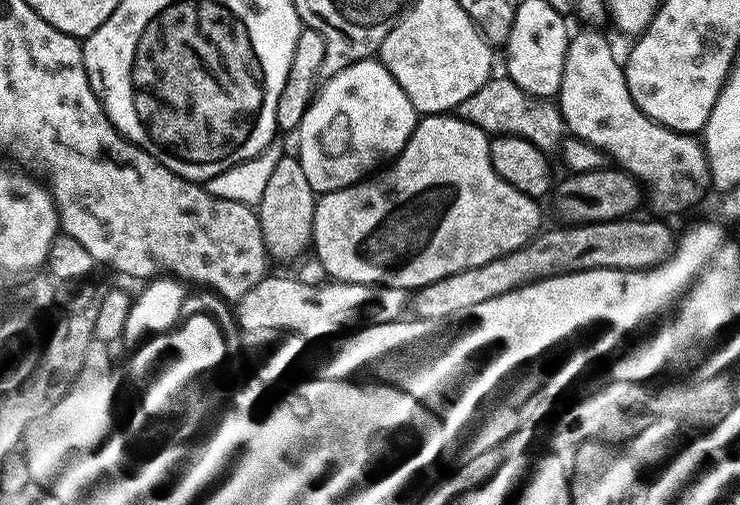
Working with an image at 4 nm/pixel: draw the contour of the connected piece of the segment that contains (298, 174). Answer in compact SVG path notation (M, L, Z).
M281 155L278 166L274 166L274 171L270 173L270 182L258 205L262 238L273 261L295 262L313 247L312 227L317 199L310 182L306 182L306 170L302 170L299 159L295 155Z

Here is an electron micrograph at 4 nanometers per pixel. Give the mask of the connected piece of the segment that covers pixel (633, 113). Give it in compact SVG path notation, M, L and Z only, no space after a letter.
M588 26L583 29L585 32L580 32L571 37L568 42L568 49L566 50L566 66L562 70L562 86L560 87L560 95L558 97L558 107L562 118L564 119L565 129L571 135L582 138L582 142L590 142L590 146L594 146L598 150L604 152L605 157L613 165L619 166L624 169L625 172L629 172L632 177L639 180L641 185L646 189L646 200L652 203L652 208L661 217L669 217L670 212L680 212L686 208L692 208L700 199L703 198L707 192L710 192L712 188L712 175L710 174L710 166L708 165L708 156L704 153L704 145L695 135L689 134L687 132L676 132L673 128L667 128L662 126L658 122L654 122L644 111L637 106L634 102L634 98L630 94L628 89L628 83L624 77L624 65L618 59L616 61L616 56L612 53L612 44L603 36L602 33L598 32L595 27Z

